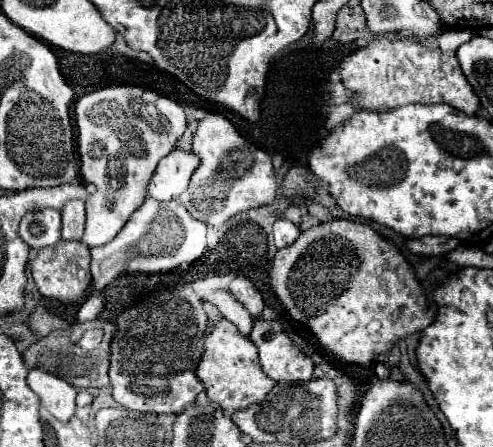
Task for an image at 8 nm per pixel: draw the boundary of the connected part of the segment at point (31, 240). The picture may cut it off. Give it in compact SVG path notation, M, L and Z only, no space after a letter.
M49 207L29 211L21 219L19 237L33 249L55 245L61 239L61 213Z

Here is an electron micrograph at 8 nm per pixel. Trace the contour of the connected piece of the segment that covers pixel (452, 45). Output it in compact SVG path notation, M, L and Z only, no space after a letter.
M455 27L455 29L441 33L437 37L437 45L441 51L455 51L461 43L467 43L471 37L473 37L473 31L463 29L463 27Z

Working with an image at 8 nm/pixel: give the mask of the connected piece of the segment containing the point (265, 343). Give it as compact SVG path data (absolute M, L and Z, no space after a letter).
M257 319L251 341L259 349L263 373L267 373L275 383L305 383L313 379L311 359L301 353L289 337L285 337L281 325L275 321Z

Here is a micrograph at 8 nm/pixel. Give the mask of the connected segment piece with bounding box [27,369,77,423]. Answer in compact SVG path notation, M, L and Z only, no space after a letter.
M31 369L27 375L27 385L37 393L41 405L61 423L67 423L75 415L77 389L67 381L53 377L43 369Z

